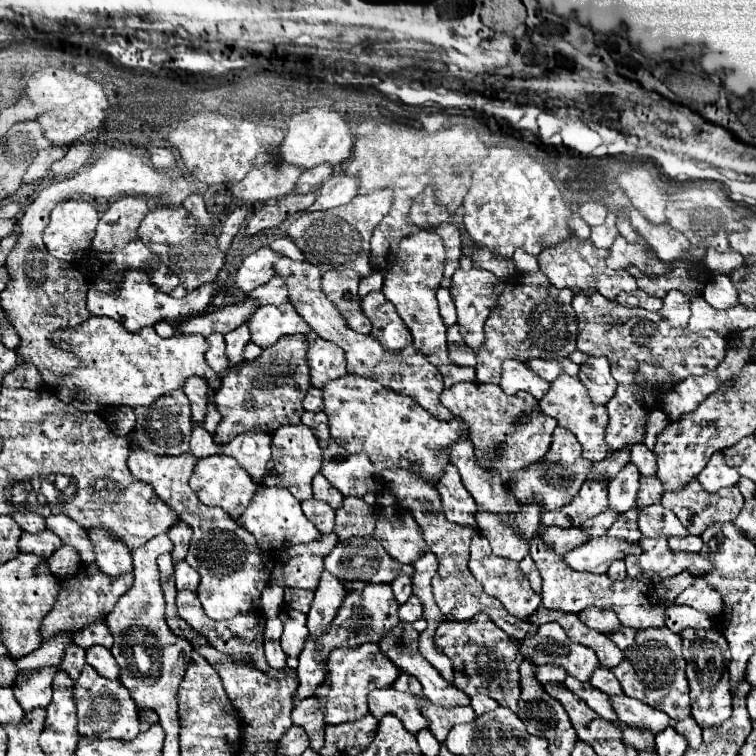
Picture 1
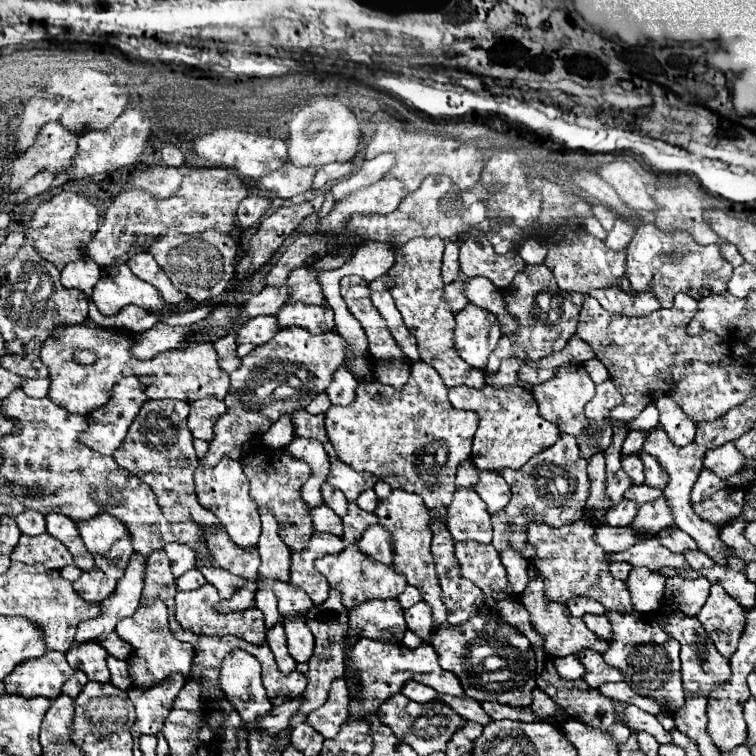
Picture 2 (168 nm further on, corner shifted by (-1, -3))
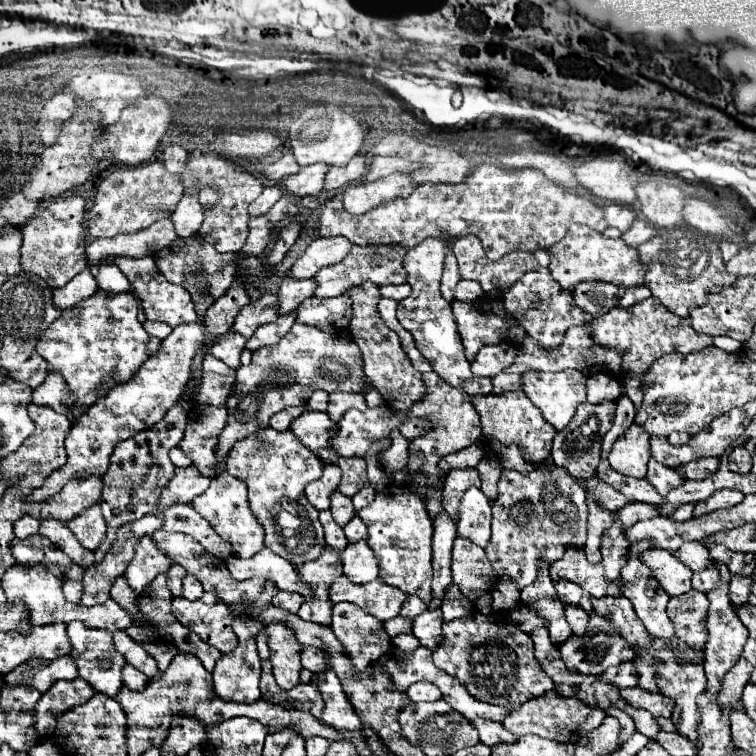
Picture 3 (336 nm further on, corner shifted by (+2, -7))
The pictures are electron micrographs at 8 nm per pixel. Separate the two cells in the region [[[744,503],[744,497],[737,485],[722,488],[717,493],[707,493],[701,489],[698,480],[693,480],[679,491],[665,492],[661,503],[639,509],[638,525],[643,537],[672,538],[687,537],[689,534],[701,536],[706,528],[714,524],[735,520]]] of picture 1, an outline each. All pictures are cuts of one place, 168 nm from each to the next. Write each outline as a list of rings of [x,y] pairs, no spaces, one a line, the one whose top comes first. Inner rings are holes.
[[[693,480],[683,489],[676,492],[665,492],[661,504],[665,509],[673,511],[689,534],[701,536],[706,528],[714,524],[723,524],[735,520],[745,503],[737,485],[722,488],[717,493],[707,493],[701,489],[700,482]]]
[[[661,503],[643,507],[639,511],[638,525],[643,537],[672,538],[689,535],[686,527],[680,523],[675,513],[665,509]]]

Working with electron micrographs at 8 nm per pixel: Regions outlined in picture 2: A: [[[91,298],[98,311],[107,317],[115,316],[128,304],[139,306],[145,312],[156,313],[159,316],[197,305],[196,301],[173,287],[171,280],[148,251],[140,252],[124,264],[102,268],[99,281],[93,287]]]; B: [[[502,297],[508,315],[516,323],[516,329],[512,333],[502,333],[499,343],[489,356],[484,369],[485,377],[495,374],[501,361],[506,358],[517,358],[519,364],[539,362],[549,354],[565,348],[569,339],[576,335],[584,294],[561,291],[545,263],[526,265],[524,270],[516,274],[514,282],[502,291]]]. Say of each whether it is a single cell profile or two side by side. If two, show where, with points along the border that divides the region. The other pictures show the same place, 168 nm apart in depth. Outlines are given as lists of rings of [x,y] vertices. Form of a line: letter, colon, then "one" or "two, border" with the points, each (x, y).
A: two, border (126, 262), (128, 267), (142, 279), (148, 281), (166, 302), (175, 304), (189, 298)
B: one

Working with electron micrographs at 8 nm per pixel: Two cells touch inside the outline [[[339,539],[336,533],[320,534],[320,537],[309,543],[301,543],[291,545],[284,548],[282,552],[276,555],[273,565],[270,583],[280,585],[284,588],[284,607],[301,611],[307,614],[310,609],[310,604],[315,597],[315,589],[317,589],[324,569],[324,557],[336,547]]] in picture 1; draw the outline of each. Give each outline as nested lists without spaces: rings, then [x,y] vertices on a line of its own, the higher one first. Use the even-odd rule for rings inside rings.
[[[336,533],[320,534],[320,537],[309,543],[291,545],[284,548],[282,552],[276,555],[273,565],[270,583],[280,585],[282,588],[299,588],[315,592],[321,579],[324,569],[324,557],[336,547],[339,539]]]
[[[284,588],[284,607],[301,611],[307,614],[310,609],[310,604],[314,600],[315,592],[299,589],[299,588]]]

